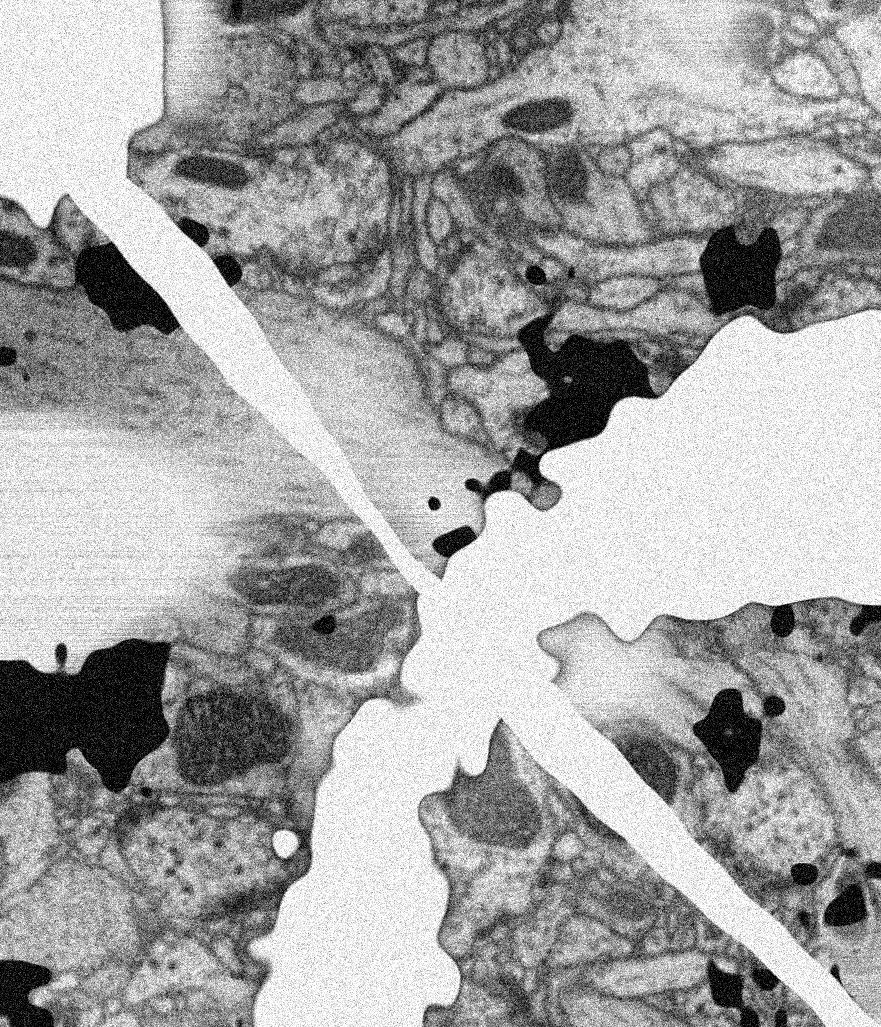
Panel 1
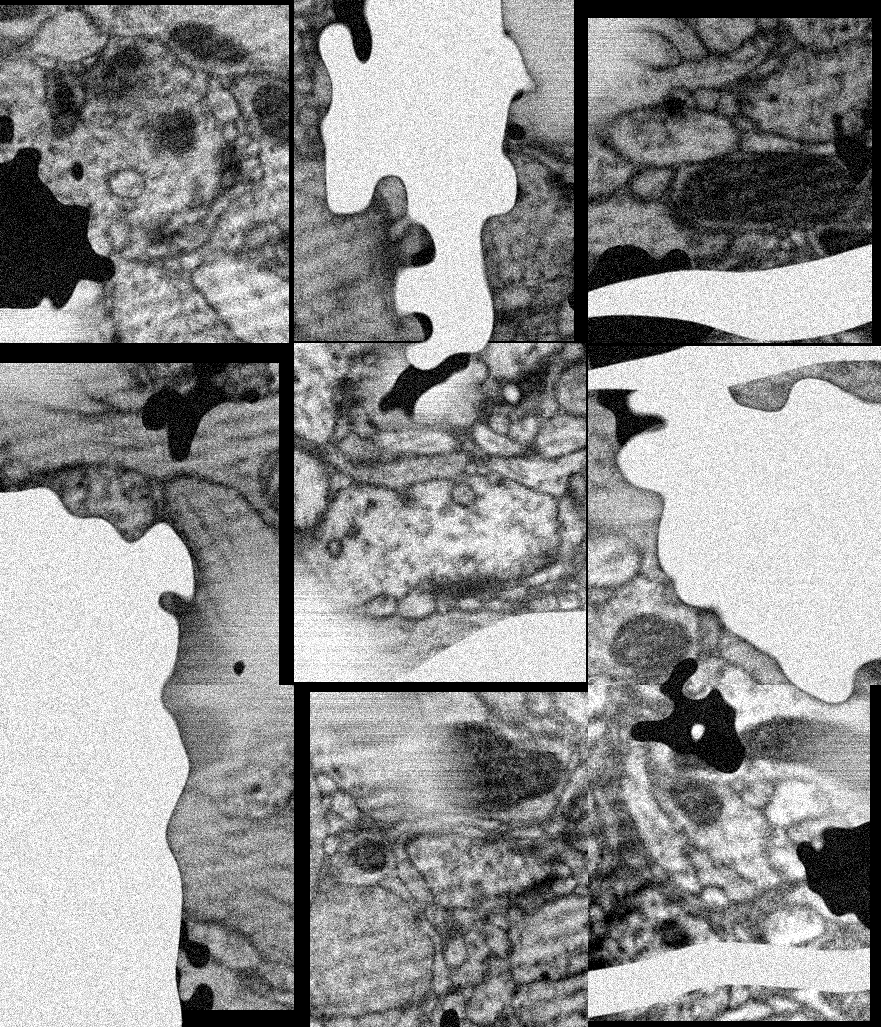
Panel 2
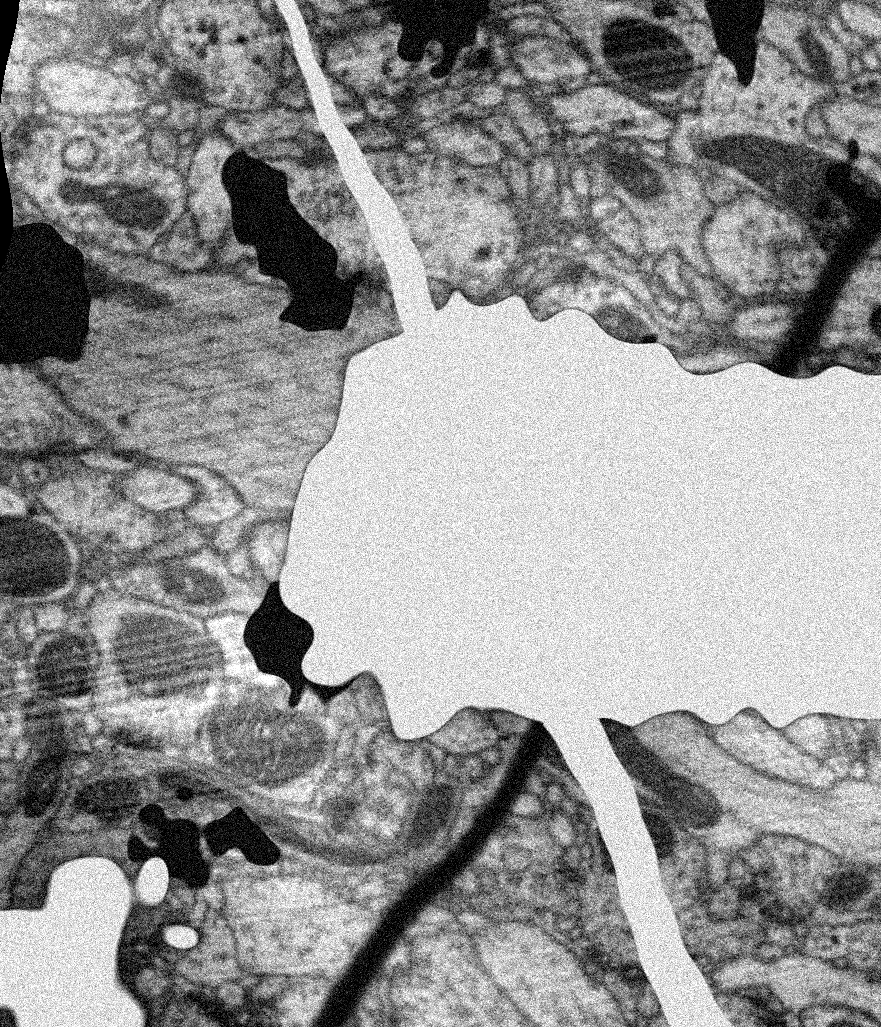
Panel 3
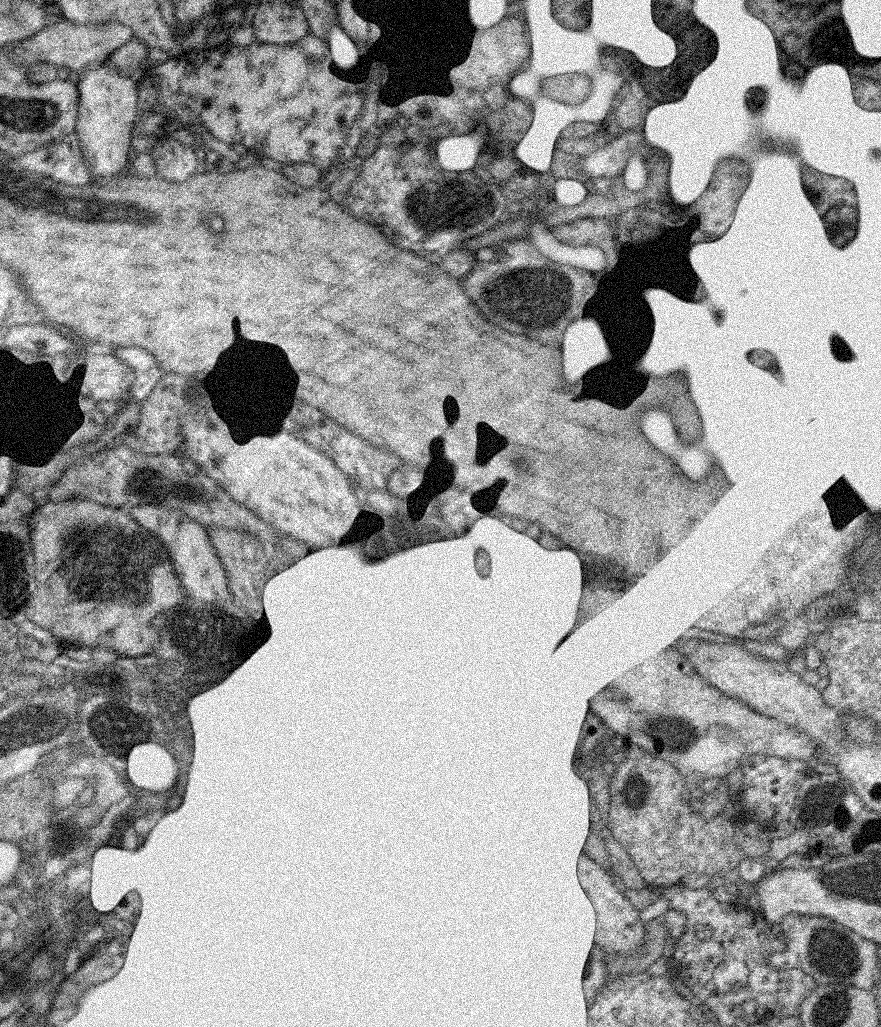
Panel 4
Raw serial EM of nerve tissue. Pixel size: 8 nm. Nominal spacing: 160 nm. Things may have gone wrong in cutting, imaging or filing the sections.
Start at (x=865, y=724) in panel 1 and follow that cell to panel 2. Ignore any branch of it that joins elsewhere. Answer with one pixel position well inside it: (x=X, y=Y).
(x=505, y=332)

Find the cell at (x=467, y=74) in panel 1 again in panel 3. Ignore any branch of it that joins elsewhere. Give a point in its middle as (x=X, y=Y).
(x=556, y=67)

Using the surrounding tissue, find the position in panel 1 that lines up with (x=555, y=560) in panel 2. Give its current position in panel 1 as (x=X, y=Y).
(x=393, y=248)

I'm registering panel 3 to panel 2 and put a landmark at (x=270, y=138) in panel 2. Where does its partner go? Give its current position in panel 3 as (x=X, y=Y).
(x=597, y=854)

